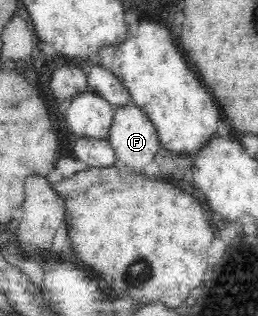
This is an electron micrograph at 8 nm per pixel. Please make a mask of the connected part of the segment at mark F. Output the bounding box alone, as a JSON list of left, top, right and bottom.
[107,103,161,171]

